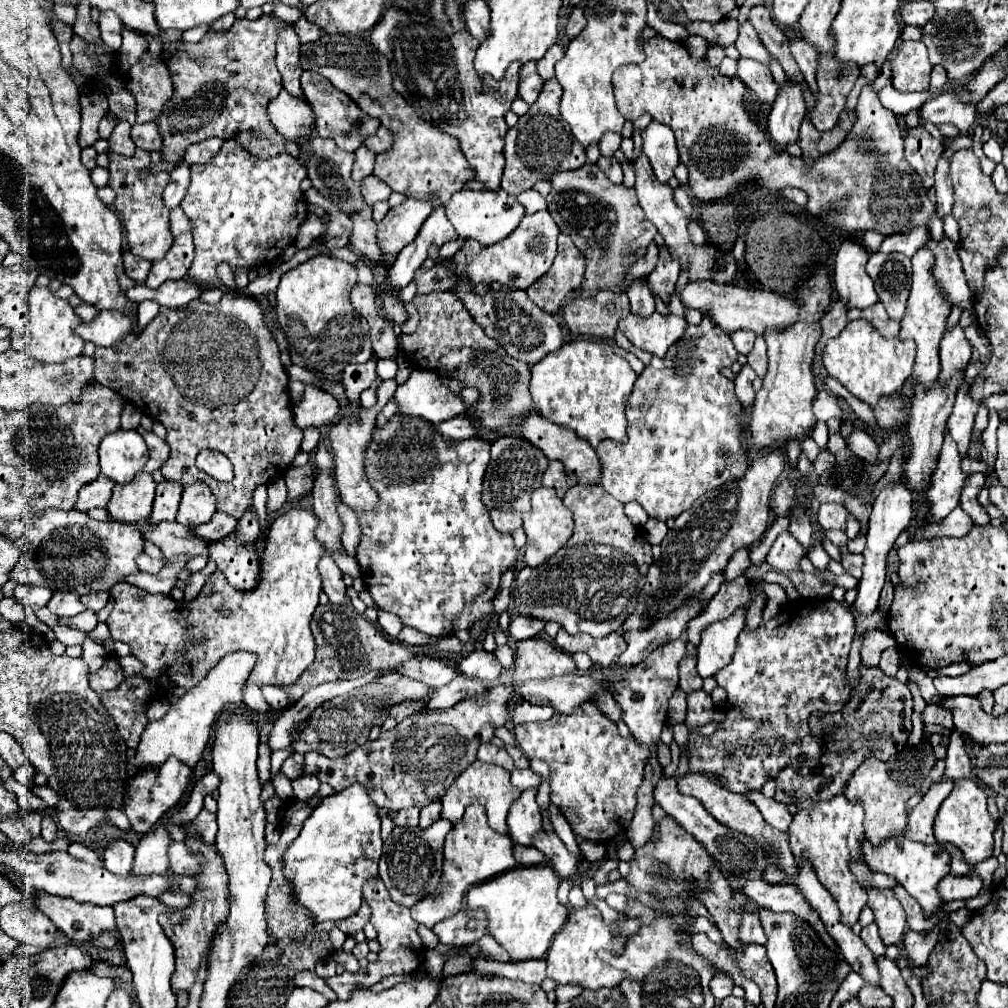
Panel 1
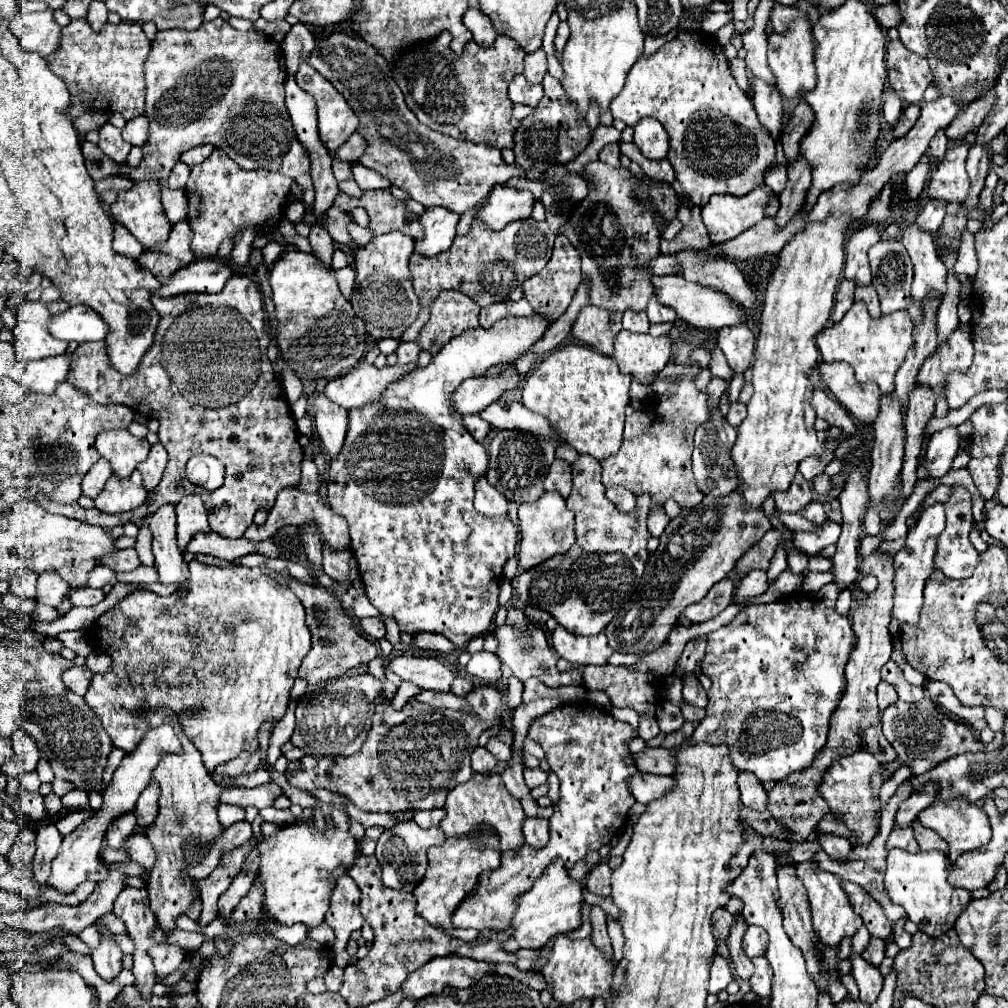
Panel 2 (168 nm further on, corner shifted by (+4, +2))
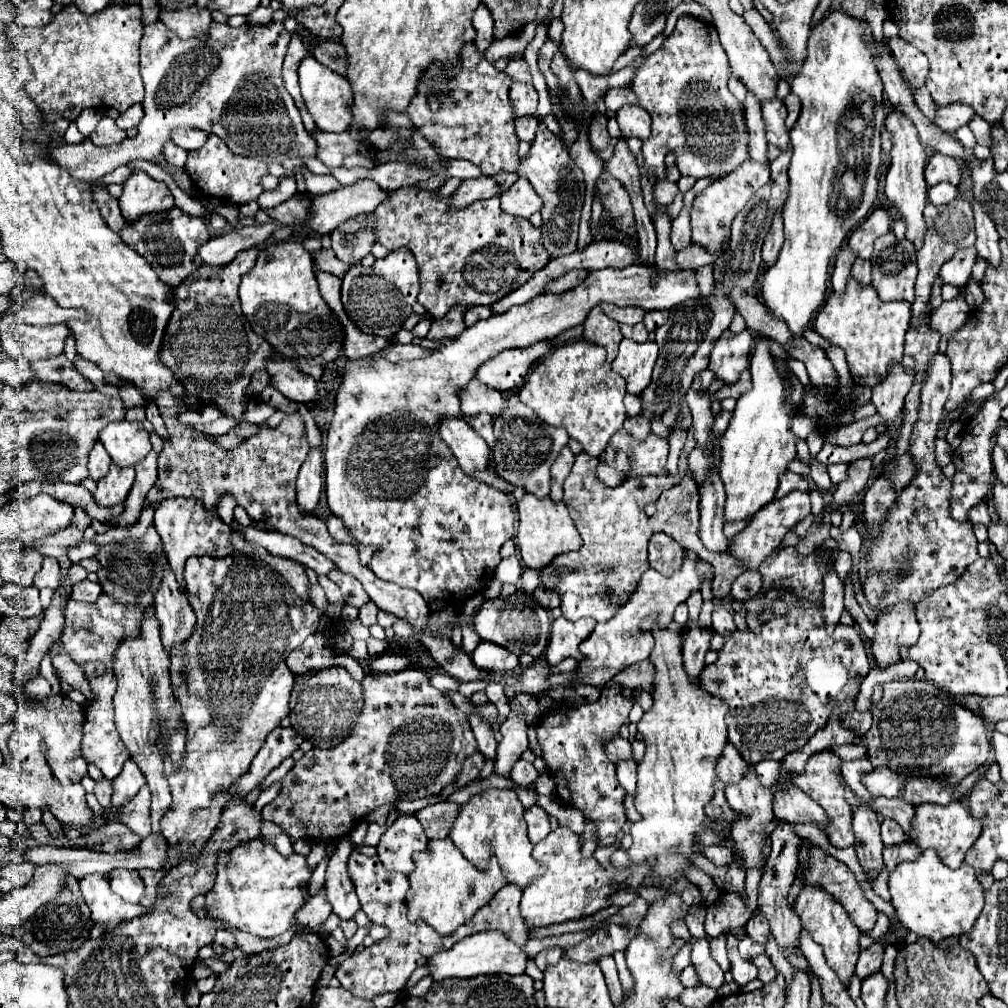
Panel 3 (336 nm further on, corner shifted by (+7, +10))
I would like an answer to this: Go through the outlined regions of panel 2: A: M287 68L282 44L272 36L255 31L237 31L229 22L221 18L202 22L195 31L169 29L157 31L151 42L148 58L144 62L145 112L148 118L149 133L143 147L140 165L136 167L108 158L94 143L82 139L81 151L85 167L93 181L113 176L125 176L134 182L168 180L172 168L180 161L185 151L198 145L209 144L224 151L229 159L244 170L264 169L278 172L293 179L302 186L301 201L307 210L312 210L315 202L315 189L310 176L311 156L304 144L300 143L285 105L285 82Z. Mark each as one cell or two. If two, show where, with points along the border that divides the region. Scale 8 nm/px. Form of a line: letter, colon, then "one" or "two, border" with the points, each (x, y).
A: one

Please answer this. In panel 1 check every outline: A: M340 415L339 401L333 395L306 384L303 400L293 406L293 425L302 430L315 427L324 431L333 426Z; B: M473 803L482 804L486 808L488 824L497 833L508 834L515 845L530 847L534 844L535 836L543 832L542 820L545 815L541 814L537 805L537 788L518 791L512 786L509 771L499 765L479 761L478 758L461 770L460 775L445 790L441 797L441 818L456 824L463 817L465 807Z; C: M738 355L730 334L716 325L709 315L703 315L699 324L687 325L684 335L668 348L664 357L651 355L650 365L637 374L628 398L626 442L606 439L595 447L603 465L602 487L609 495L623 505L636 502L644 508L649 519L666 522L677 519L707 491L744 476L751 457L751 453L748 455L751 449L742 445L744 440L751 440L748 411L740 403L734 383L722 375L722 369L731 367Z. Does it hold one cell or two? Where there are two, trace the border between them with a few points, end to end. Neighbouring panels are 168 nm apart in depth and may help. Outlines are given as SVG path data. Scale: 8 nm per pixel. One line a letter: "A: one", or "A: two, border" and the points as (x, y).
A: one
B: two, border (521, 792), (508, 809), (506, 816), (507, 833)
C: one

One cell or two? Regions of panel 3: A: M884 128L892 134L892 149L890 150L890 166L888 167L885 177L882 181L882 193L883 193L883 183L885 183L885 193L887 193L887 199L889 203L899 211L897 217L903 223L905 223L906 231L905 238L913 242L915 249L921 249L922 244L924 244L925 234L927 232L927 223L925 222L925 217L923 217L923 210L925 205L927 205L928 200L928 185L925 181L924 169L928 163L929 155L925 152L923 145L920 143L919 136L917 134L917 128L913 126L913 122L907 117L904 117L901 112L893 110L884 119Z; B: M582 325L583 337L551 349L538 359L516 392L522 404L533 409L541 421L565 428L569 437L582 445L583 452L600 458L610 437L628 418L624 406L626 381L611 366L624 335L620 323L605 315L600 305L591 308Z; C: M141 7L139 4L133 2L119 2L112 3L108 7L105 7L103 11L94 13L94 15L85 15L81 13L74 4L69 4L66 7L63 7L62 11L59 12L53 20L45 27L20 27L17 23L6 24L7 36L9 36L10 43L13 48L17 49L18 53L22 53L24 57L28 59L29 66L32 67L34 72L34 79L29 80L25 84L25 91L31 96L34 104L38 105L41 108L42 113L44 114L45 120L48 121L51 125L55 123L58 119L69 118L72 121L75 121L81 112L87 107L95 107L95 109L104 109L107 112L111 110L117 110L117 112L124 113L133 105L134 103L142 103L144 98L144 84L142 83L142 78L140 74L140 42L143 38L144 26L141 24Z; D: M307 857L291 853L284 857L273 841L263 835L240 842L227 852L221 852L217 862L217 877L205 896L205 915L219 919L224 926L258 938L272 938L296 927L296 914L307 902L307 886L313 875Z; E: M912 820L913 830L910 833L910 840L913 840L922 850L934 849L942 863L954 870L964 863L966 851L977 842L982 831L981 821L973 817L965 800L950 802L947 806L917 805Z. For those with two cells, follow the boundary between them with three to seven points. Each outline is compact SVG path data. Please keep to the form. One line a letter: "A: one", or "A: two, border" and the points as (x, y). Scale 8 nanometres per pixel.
A: one
B: two, border (582, 338), (600, 346), (605, 351), (606, 360), (610, 364)
C: one
D: one
E: one

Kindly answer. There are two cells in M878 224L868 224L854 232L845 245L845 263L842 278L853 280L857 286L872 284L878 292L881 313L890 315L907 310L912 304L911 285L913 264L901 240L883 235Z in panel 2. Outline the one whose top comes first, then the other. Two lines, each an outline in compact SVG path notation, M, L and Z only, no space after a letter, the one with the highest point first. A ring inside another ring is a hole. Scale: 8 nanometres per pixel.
M868 224L854 232L845 245L845 263L842 278L853 280L857 286L871 284L871 267L868 260L870 247L880 242L883 232L878 224Z
M882 235L880 242L870 247L868 260L871 267L871 284L878 292L881 313L890 315L907 310L912 304L911 285L914 278L913 264L901 240Z

